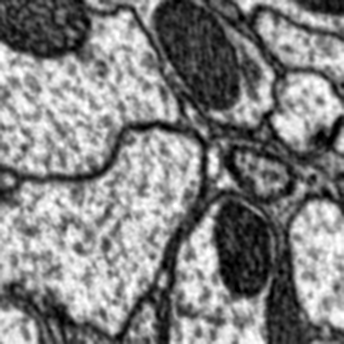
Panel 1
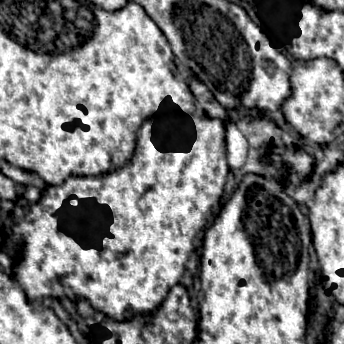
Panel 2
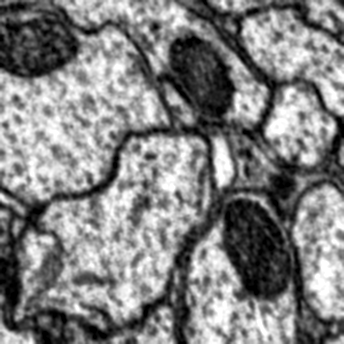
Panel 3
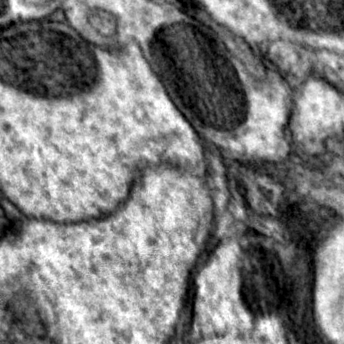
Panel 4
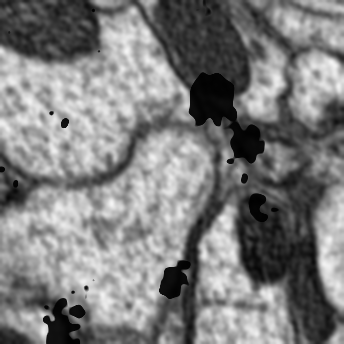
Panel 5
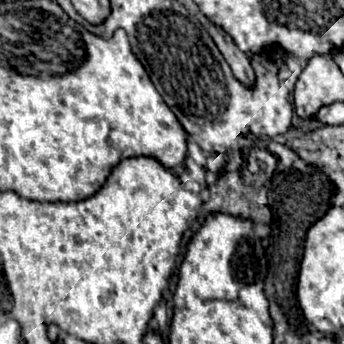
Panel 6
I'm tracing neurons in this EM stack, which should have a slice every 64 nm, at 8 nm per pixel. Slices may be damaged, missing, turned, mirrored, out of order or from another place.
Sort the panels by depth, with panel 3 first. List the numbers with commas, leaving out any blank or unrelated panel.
3, 2, 1, 5, 4, 6

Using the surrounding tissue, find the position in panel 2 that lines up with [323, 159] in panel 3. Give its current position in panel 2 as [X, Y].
[340, 136]

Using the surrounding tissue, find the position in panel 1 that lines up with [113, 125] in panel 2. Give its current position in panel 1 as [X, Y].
[95, 125]

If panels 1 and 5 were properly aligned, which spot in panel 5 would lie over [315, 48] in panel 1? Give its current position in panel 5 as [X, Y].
[322, 29]

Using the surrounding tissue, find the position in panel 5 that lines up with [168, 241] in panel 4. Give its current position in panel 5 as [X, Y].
[169, 207]

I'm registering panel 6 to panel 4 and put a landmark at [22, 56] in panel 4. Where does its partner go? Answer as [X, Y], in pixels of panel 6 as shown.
[9, 30]

